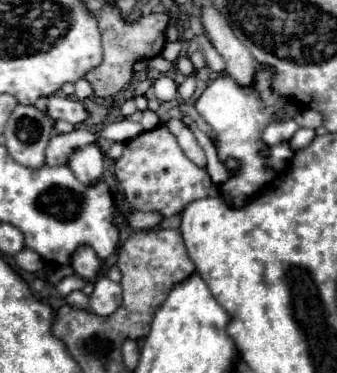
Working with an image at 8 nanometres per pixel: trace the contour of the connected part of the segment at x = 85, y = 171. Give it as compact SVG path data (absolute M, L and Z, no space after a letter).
M88 145L88 149L80 149L80 153L72 155L68 167L84 185L94 185L102 179L104 155L96 145Z

